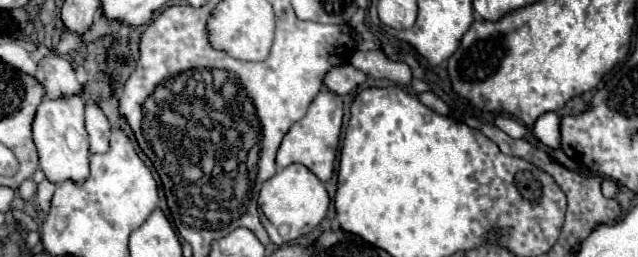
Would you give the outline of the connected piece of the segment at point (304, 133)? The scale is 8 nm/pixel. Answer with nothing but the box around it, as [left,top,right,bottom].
[276,90,342,182]

